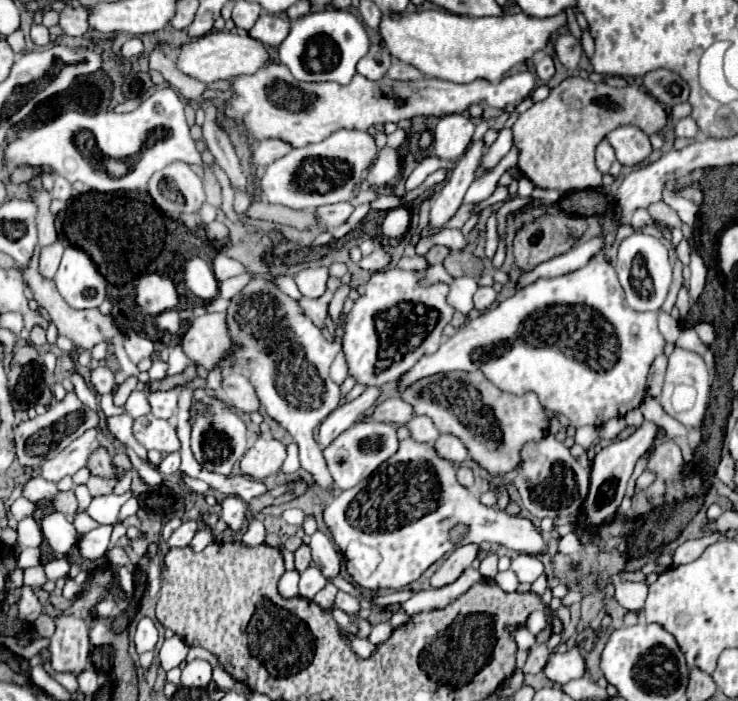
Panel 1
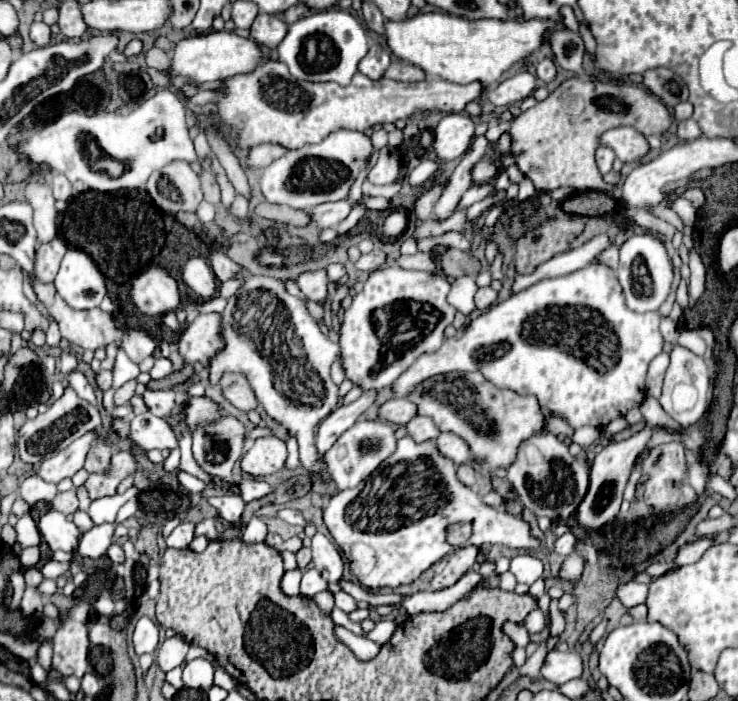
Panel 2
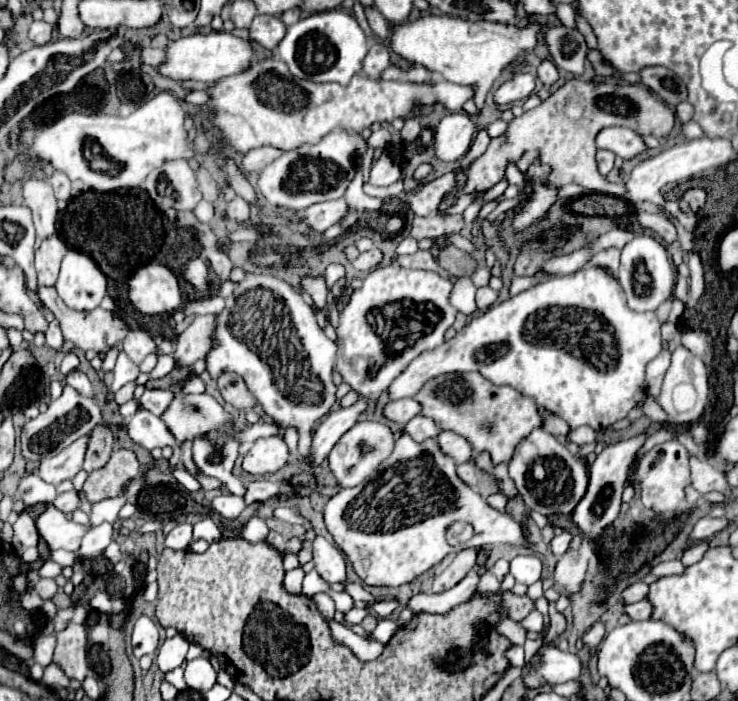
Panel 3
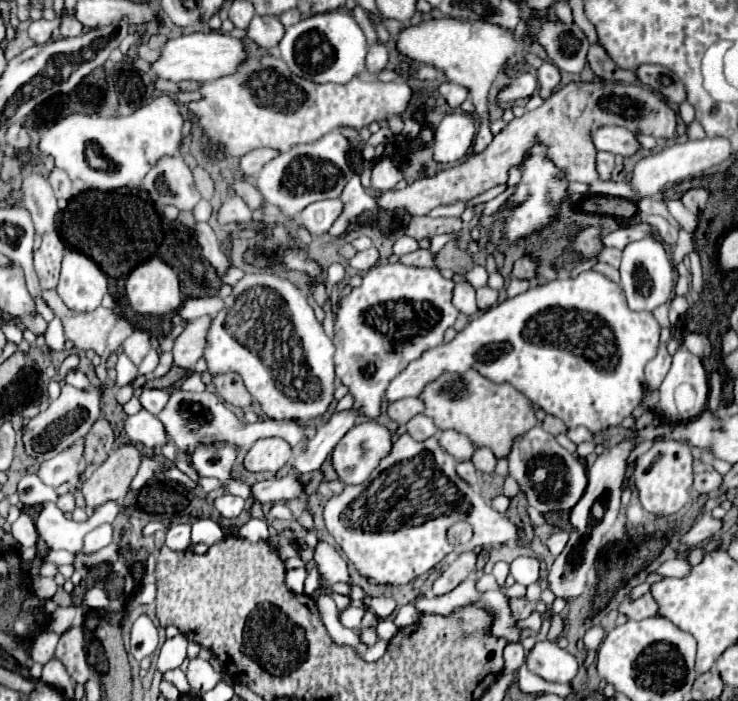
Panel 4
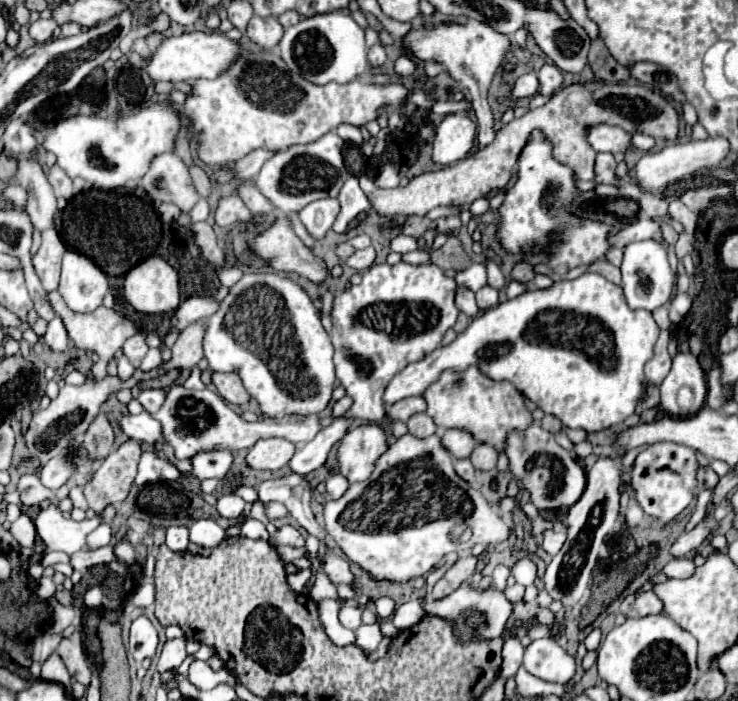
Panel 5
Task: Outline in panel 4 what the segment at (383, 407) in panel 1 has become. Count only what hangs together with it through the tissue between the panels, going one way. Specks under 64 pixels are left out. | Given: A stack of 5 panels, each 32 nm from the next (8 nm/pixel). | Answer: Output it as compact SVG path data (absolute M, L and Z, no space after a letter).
M402 398L398 402L388 404L388 410L386 410L390 420L394 420L398 424L406 424L412 416L416 416L420 412L424 412L424 404L418 398Z

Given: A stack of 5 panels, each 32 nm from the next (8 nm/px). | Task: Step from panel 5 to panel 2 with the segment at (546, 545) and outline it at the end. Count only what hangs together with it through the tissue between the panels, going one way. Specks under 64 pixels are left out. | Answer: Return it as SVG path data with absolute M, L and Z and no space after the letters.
M566 532L566 534L562 534L562 536L556 538L556 542L554 542L554 552L566 556L566 554L574 552L574 542L576 542L574 534L572 534L572 532Z

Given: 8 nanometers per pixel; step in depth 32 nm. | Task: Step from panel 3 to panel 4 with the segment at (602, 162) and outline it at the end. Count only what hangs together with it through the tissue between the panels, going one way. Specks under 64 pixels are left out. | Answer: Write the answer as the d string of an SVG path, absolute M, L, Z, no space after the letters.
M598 152L598 160L596 160L596 170L600 174L602 180L610 180L614 168L614 154L610 152Z

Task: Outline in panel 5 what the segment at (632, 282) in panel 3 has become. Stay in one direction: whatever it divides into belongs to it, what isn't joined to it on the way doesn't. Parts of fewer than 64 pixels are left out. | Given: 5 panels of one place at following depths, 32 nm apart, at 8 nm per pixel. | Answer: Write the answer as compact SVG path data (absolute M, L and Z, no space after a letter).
M642 240L632 242L624 248L624 260L622 260L622 290L626 296L626 302L632 310L656 310L672 300L676 284L676 274L672 272L668 264L668 256L662 244L656 240Z

